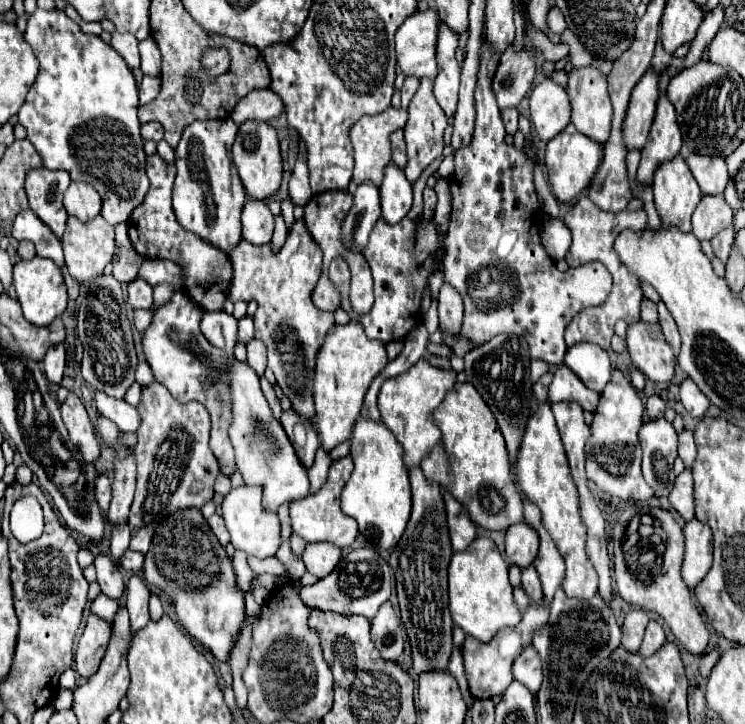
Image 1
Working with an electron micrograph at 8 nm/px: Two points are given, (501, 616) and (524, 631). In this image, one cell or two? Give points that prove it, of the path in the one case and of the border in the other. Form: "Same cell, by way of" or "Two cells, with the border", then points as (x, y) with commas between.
Two cells, with the border (488, 641), (491, 641), (499, 630), (509, 626), (516, 626), (520, 623), (521, 613), (516, 607), (513, 591)

